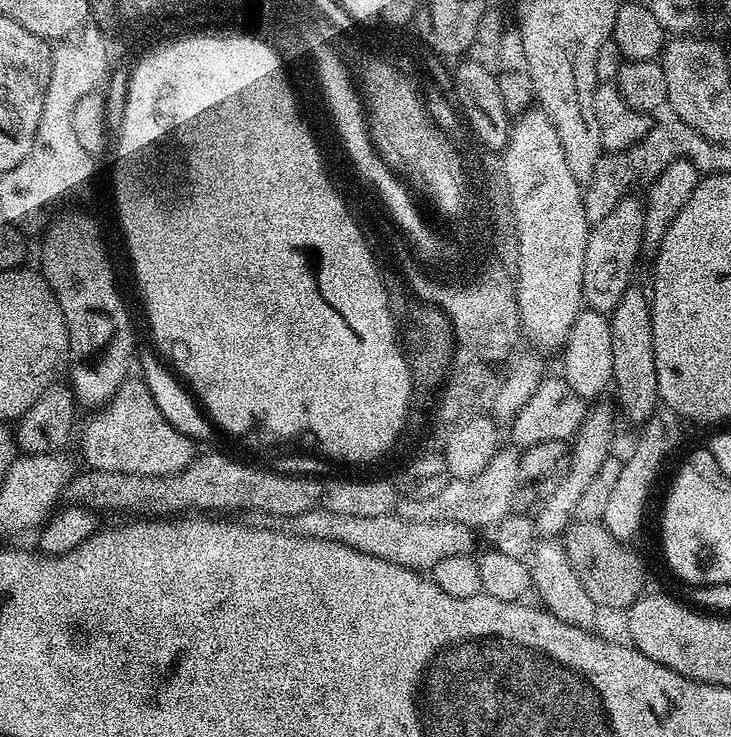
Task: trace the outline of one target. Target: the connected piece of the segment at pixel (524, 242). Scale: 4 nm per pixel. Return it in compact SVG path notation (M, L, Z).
M538 106L527 112L521 112L511 121L508 134L508 147L503 149L507 157L507 181L510 184L510 202L516 235L521 250L520 257L520 302L516 305L520 311L520 327L523 335L533 349L541 353L563 349L568 341L570 326L578 318L582 310L582 274L586 262L586 242L590 225L584 209L584 193L581 181L570 174L570 166L566 166L566 154L562 150L562 142L558 142L556 127L550 118Z

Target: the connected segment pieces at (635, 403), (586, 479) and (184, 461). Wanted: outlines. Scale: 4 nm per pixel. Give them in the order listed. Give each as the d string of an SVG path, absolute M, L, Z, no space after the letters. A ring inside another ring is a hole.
M629 286L622 294L622 302L610 313L614 370L612 379L620 406L628 420L637 426L653 419L661 403L658 374L654 366L654 330L652 329L652 301L649 293L637 286ZM657 404L657 406L656 406Z
M600 404L597 408L589 407L584 421L577 429L570 444L570 471L558 482L558 490L550 494L550 498L535 509L536 530L541 537L556 538L567 532L568 525L573 523L580 495L590 486L591 479L598 472L602 462L613 451L612 448L612 408L608 404Z
M129 378L99 410L93 411L84 428L80 448L89 469L139 476L173 476L194 459L194 442L166 422L143 379Z

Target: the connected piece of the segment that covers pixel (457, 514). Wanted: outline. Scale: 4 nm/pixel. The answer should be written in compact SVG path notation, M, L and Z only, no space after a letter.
M509 451L497 452L492 459L492 464L486 466L486 470L482 470L482 474L478 474L472 480L449 479L448 485L442 489L442 494L434 494L434 498L397 499L395 515L418 522L434 522L435 520L462 522L477 530L495 526L502 517L512 511L514 482L518 474L518 456L515 451Z

